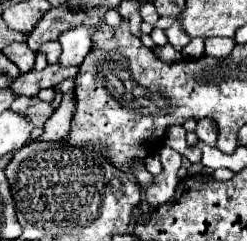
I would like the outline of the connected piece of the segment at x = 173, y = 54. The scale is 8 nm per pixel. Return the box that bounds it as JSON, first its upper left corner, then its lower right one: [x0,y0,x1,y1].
[153,43,183,63]

